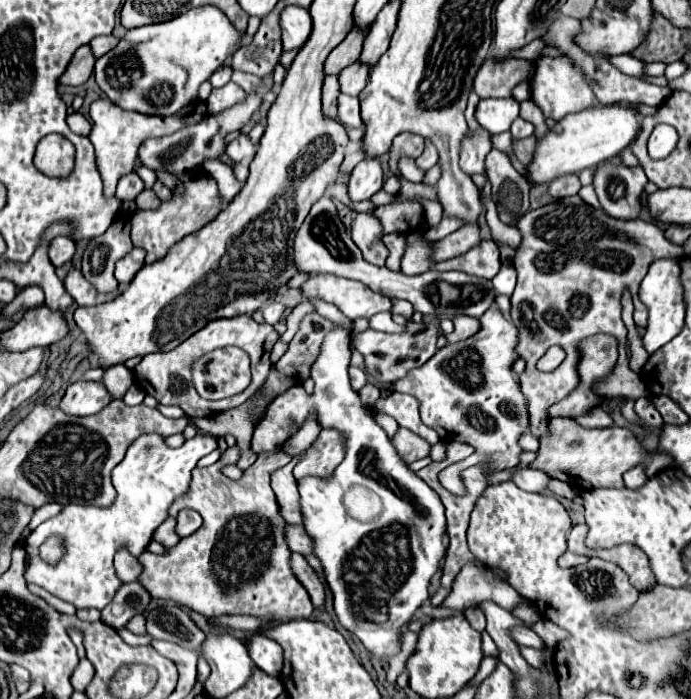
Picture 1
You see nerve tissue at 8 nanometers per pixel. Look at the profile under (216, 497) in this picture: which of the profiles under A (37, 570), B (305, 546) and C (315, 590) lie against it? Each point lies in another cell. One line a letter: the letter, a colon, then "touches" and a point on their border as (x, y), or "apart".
A: touches (185, 492)
B: touches (285, 538)
C: touches (300, 581)

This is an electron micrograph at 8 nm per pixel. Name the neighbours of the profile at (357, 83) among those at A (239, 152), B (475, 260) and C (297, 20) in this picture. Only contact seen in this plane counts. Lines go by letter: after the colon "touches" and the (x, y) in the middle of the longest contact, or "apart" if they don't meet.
A: apart
B: apart
C: apart

